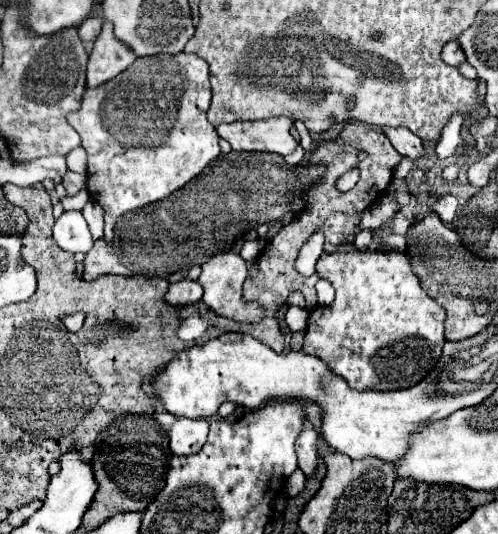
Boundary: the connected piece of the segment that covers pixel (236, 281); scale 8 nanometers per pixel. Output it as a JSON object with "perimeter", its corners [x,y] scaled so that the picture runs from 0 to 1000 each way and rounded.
{"perimeter":[[[438,474],[430,478],[422,489],[414,489],[406,496],[406,511],[398,519],[402,534],[410,537],[410,556],[406,564],[434,586],[458,597],[470,597],[478,605],[514,605],[530,594],[530,579],[510,567],[510,564],[494,564],[490,549],[486,549],[486,530],[498,519],[494,507],[494,489],[474,478],[474,474]]]}

